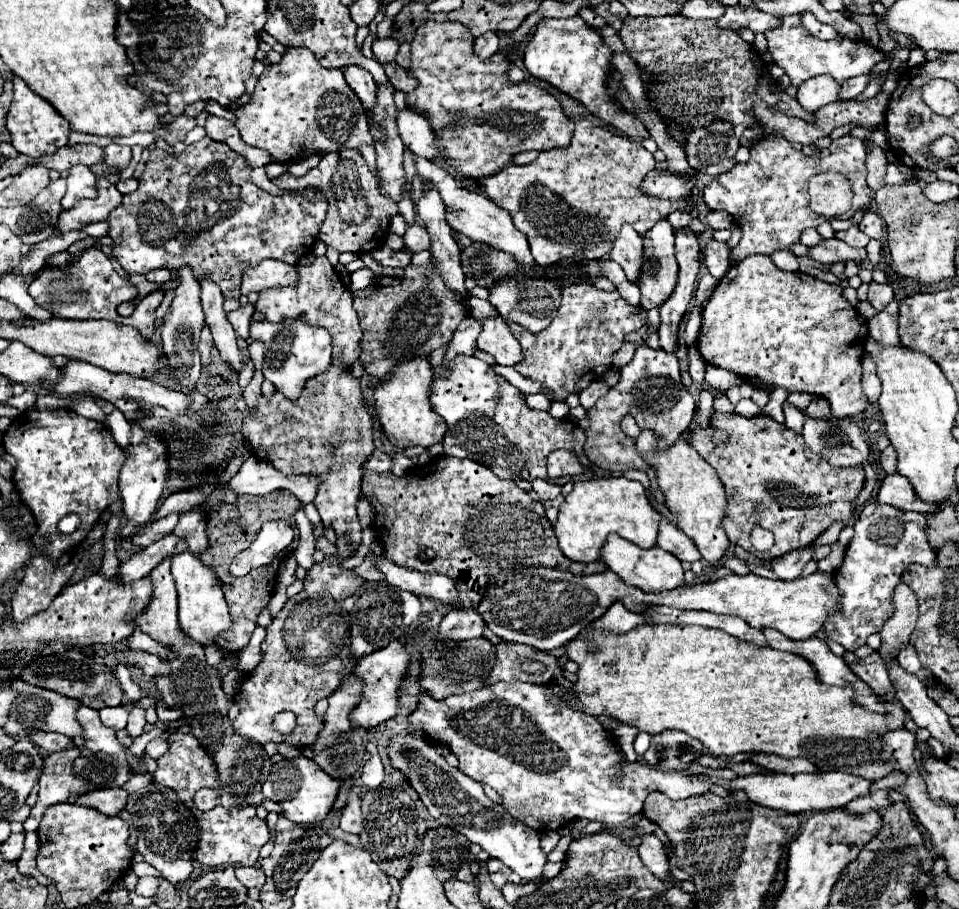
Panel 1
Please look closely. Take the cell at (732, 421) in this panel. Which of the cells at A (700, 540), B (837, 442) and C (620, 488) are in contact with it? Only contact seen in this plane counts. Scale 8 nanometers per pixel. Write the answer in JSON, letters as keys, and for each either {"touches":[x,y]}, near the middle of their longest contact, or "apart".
{"A":{"touches":[719,481]},"B":{"touches":[823,458]},"C":"apart"}

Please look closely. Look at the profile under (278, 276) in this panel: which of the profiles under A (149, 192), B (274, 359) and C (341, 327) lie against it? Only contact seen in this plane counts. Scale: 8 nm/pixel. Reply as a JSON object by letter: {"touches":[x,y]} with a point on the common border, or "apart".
{"A":{"touches":[258,263]},"B":"apart","C":{"touches":[285,284]}}

